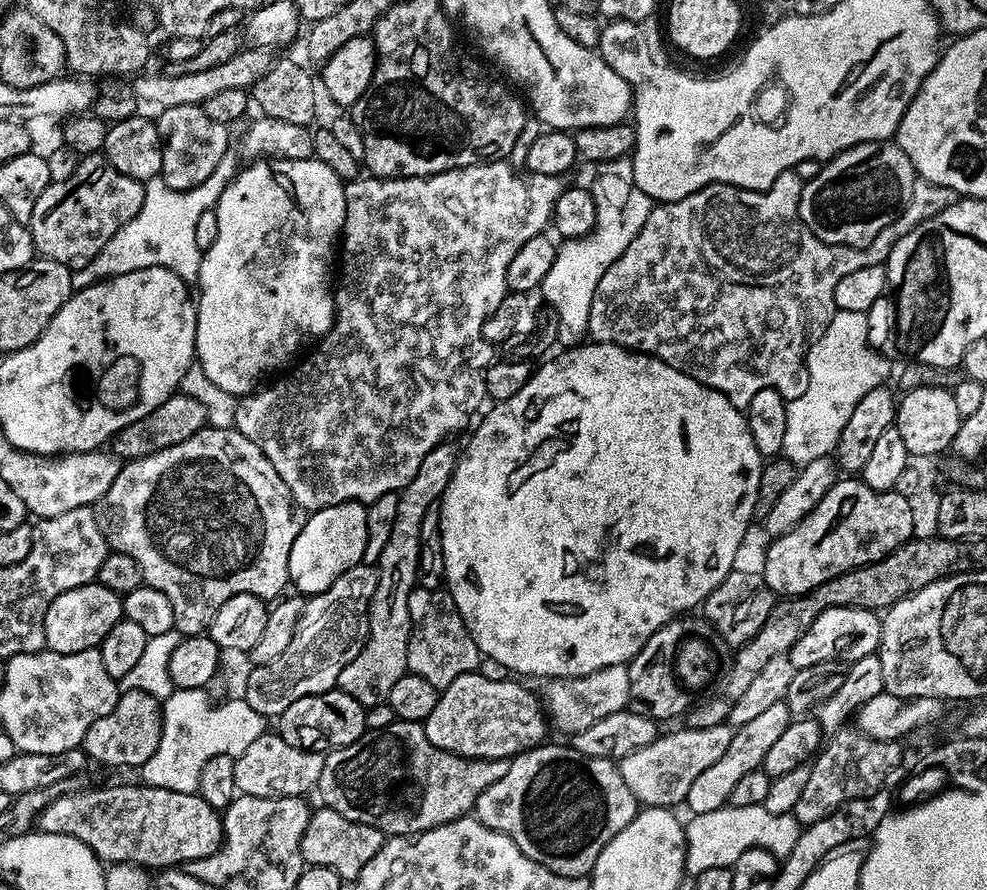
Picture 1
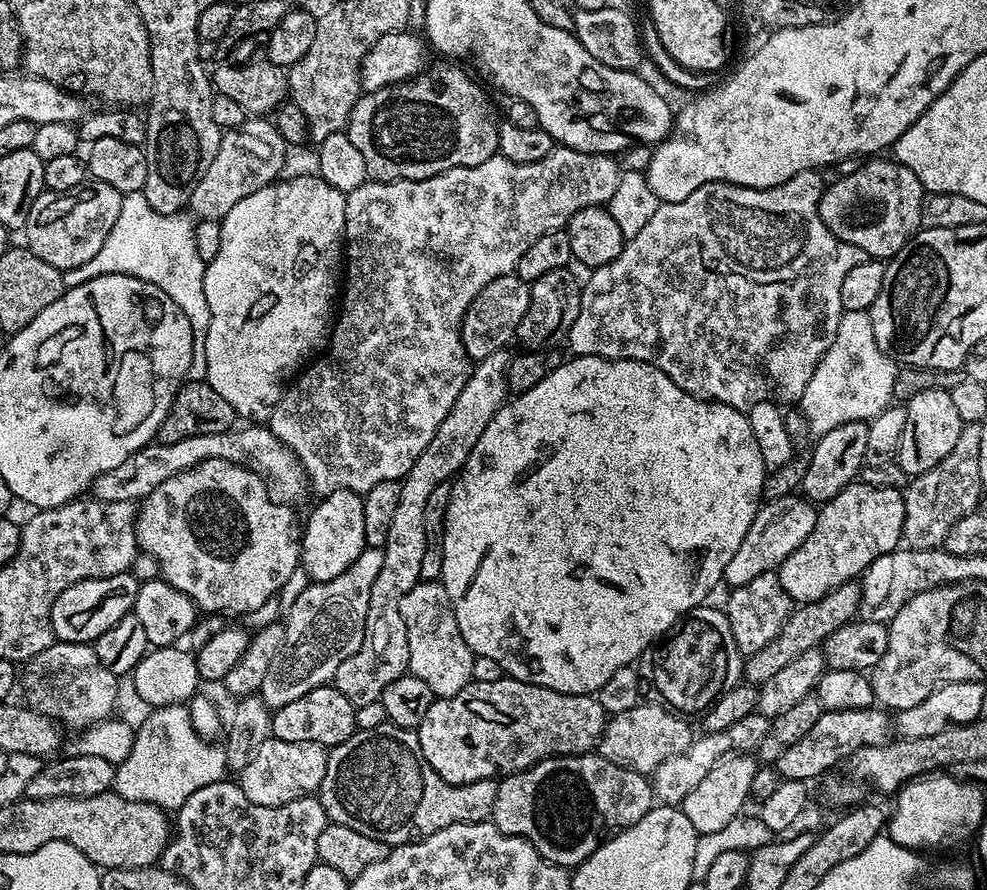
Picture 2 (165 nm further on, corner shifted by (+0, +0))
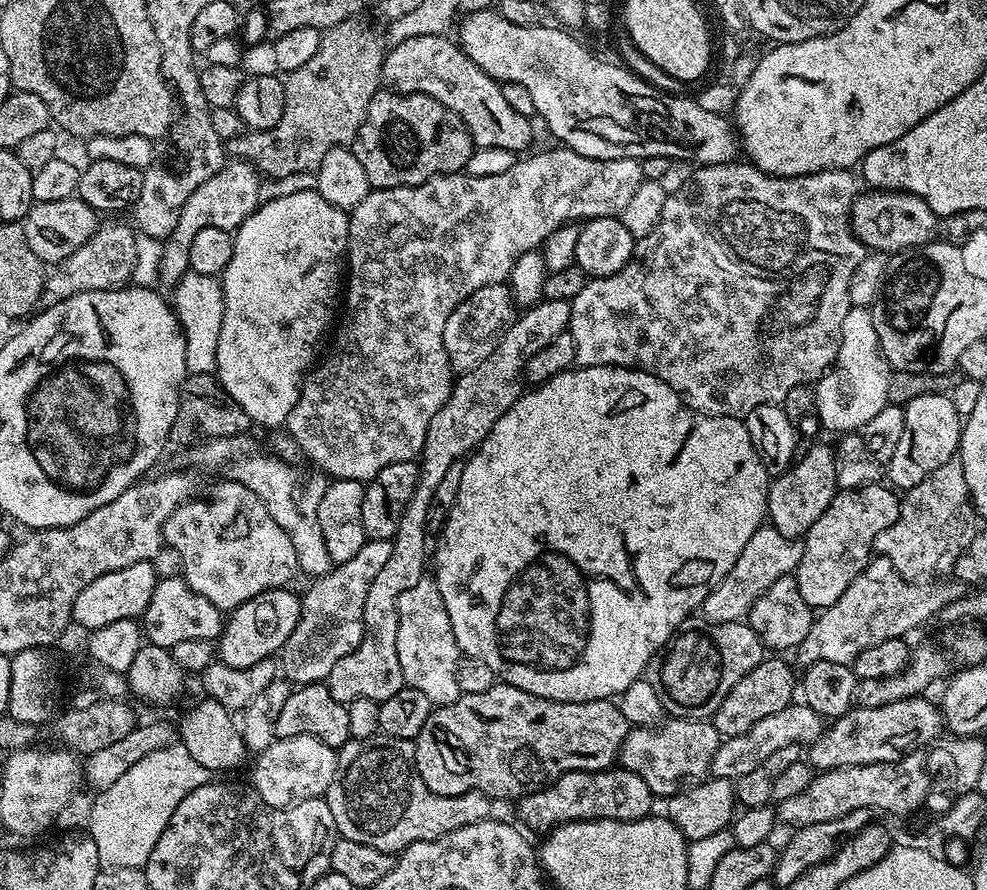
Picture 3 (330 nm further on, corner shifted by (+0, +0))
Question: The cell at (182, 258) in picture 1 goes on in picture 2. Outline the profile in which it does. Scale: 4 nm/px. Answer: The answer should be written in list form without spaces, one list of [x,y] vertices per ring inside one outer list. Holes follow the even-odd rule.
[[[130,192],[124,196],[118,222],[114,222],[114,230],[106,234],[102,250],[98,250],[98,254],[94,254],[90,262],[67,269],[64,272],[64,286],[65,289],[70,289],[82,282],[90,282],[94,278],[115,272],[142,278],[158,286],[158,290],[166,290],[166,294],[174,298],[174,306],[178,306],[178,310],[186,314],[192,327],[192,347],[200,352],[205,346],[210,324],[210,306],[206,306],[204,289],[205,267],[206,261],[198,255],[198,246],[194,246],[193,221],[184,214],[158,214],[158,210],[154,210],[150,202],[146,202],[143,192]]]

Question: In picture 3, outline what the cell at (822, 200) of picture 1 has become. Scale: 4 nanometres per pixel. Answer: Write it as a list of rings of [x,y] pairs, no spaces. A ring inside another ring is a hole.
[[[864,190],[852,204],[852,233],[865,249],[885,254],[907,252],[929,243],[938,232],[938,217],[913,192]]]

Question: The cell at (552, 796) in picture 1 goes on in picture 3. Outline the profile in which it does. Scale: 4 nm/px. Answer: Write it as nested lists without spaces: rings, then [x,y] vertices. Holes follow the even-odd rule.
[[[613,766],[605,772],[567,772],[545,788],[520,797],[519,823],[525,829],[533,828],[544,834],[562,824],[574,824],[577,820],[642,820],[653,811],[652,803],[654,797],[650,786],[646,786],[638,774],[625,768]]]

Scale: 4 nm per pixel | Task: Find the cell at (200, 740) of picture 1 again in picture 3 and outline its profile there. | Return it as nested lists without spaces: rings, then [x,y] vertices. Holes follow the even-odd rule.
[[[181,742],[166,746],[162,750],[154,750],[154,754],[146,754],[146,758],[134,762],[134,766],[130,766],[130,770],[126,770],[126,774],[122,774],[122,778],[114,782],[114,786],[110,786],[95,797],[97,800],[93,802],[92,809],[88,812],[86,832],[92,837],[94,846],[98,846],[101,865],[105,869],[116,867],[143,869],[150,858],[150,850],[154,850],[158,838],[162,838],[162,830],[166,830],[170,814],[174,814],[178,802],[182,802],[186,794],[198,790],[198,786],[209,783],[209,780],[209,770],[205,766],[200,766]]]

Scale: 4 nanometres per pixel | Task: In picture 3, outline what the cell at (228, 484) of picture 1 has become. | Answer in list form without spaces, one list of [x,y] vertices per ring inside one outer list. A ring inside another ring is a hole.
[[[221,479],[216,493],[209,500],[205,498],[192,498],[180,504],[164,527],[164,544],[169,548],[178,550],[182,554],[184,570],[182,578],[202,598],[210,598],[214,606],[222,610],[231,610],[242,606],[250,598],[272,588],[282,588],[289,583],[292,575],[297,575],[298,569],[294,558],[294,546],[290,546],[290,538],[286,538],[286,530],[270,518],[270,510],[266,510],[264,503],[246,486],[237,480]]]

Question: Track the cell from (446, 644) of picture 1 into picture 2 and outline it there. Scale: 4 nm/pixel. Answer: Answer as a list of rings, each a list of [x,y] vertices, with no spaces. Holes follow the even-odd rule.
[[[421,580],[400,599],[402,622],[406,622],[408,672],[430,686],[433,697],[453,696],[473,683],[474,653],[458,630],[454,596],[440,580]]]

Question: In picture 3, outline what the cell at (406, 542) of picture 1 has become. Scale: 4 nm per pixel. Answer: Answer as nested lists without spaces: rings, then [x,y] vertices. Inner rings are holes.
[[[541,299],[540,303],[525,307],[496,341],[496,349],[488,355],[486,362],[455,377],[446,406],[430,418],[430,430],[426,430],[426,442],[418,457],[420,477],[414,498],[410,498],[410,506],[406,506],[406,514],[402,514],[402,522],[398,522],[386,566],[378,570],[374,582],[370,582],[370,590],[366,590],[364,637],[353,652],[334,665],[326,681],[330,694],[334,694],[338,702],[348,705],[354,702],[354,698],[381,701],[390,698],[390,694],[398,694],[398,690],[405,687],[402,666],[398,666],[398,594],[402,594],[402,590],[410,590],[414,582],[425,579],[424,563],[430,560],[428,518],[433,511],[435,491],[450,466],[475,452],[486,434],[490,434],[494,422],[498,422],[498,418],[514,406],[522,394],[520,384],[524,363],[538,354],[542,346],[554,342],[558,334],[568,331],[571,313],[571,303],[566,300]]]

